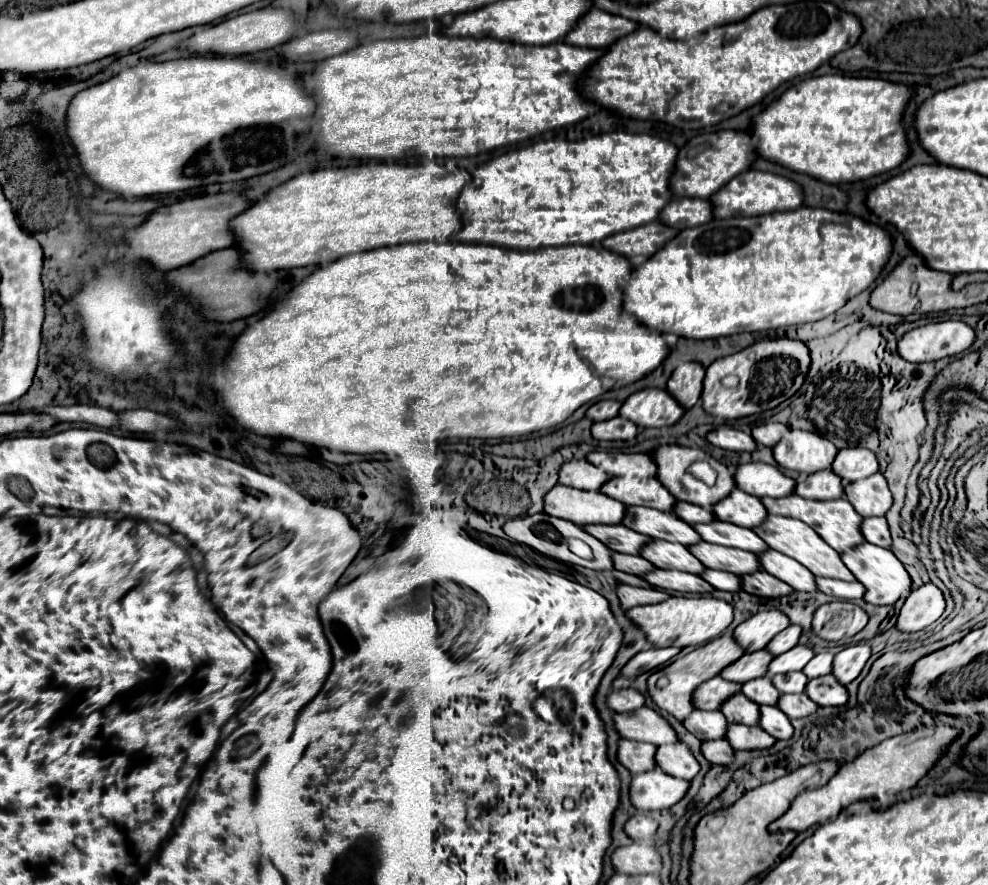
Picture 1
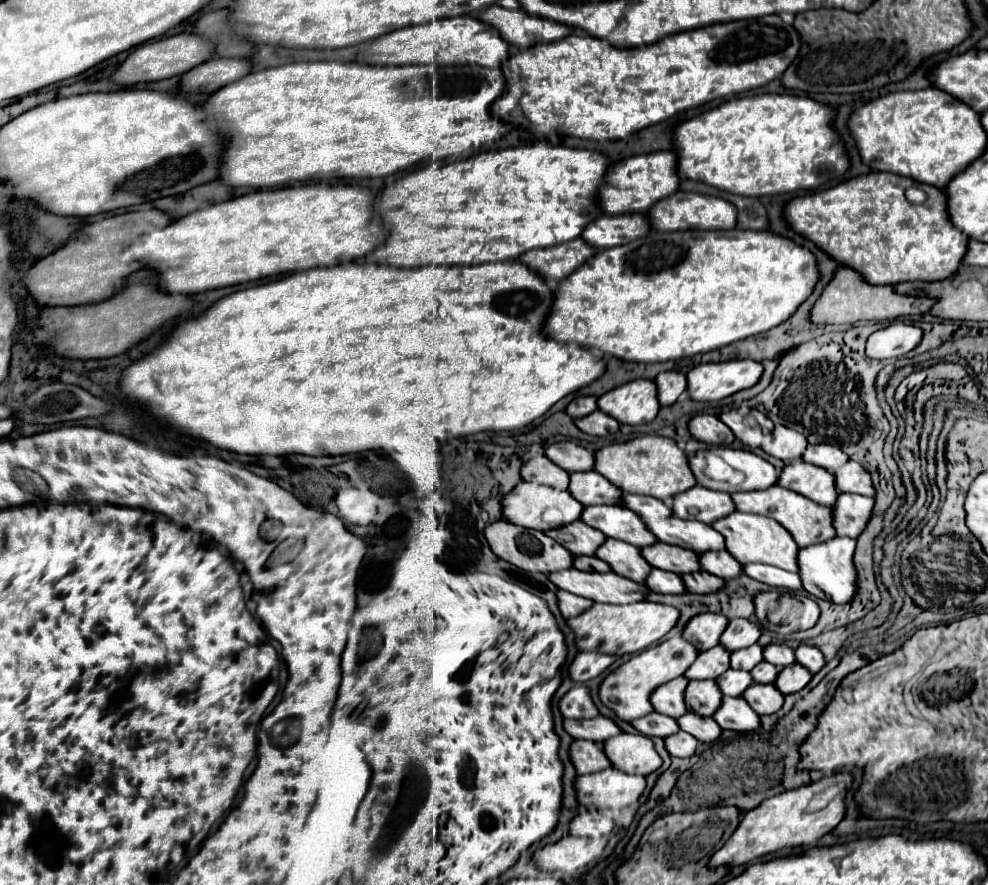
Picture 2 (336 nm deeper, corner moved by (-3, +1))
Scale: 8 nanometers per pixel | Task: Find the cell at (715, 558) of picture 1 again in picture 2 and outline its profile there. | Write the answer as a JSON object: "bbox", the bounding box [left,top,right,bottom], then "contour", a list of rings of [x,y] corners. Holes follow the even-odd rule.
{"bbox":[641,541,699,575],"contour":[[[659,541],[641,549],[641,557],[651,567],[679,573],[679,575],[699,571],[699,565],[695,563],[695,555],[697,553],[687,551],[683,547],[675,547],[675,545],[667,545],[667,543],[659,543]]]}

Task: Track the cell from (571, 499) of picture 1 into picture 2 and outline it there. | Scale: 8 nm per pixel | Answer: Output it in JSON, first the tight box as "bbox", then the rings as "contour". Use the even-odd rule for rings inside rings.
{"bbox":[503,481,583,531],"contour":[[[521,481],[511,489],[503,499],[503,517],[521,527],[531,527],[539,531],[547,531],[549,525],[541,521],[541,513],[549,507],[557,507],[563,511],[563,523],[571,523],[579,519],[583,505],[575,501],[569,491],[555,491],[553,487],[543,487],[537,483]]]}

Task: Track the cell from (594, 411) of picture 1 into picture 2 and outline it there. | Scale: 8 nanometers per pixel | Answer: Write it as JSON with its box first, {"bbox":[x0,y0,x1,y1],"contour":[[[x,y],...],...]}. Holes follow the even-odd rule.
{"bbox":[565,395,597,419],"contour":[[[579,395],[579,397],[575,397],[569,405],[567,405],[567,409],[565,409],[565,413],[569,415],[569,417],[573,417],[573,419],[579,419],[579,417],[585,417],[585,415],[589,415],[589,413],[593,413],[597,409],[597,399],[595,397],[583,397],[583,395]]]}

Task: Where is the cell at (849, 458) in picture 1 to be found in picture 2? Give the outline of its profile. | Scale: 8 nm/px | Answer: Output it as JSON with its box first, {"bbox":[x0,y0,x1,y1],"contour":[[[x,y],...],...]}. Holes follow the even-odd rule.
{"bbox":[801,443,847,473],"contour":[[[827,443],[807,445],[807,449],[805,449],[805,453],[801,455],[801,459],[803,459],[805,463],[825,467],[825,469],[831,471],[831,473],[833,473],[837,467],[841,467],[843,463],[847,463],[847,455],[843,455],[843,451],[839,451],[839,447],[827,445]]]}

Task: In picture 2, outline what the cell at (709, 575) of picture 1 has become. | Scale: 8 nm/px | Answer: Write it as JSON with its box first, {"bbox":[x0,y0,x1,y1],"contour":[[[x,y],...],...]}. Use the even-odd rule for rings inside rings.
{"bbox":[643,569,685,593],"contour":[[[653,569],[643,583],[653,593],[685,593],[685,585],[683,585],[681,577],[675,573],[669,573],[669,571]]]}

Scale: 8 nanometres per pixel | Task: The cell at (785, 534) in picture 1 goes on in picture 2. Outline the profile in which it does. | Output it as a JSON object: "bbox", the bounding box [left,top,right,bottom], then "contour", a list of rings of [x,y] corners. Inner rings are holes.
{"bbox":[711,511,799,571],"contour":[[[733,511],[723,519],[717,519],[711,525],[715,531],[719,531],[725,537],[725,549],[739,561],[739,563],[767,563],[785,571],[797,571],[795,553],[799,551],[797,543],[783,531],[779,523],[775,523],[769,517],[753,515],[753,513],[741,513]]]}

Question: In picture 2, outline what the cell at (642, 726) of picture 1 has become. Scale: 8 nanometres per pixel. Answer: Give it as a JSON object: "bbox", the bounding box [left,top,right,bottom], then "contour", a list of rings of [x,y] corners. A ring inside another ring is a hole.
{"bbox":[563,717,621,743],"contour":[[[593,717],[593,719],[563,719],[563,729],[573,739],[587,739],[595,743],[603,743],[609,737],[621,733],[621,729],[607,717]]]}

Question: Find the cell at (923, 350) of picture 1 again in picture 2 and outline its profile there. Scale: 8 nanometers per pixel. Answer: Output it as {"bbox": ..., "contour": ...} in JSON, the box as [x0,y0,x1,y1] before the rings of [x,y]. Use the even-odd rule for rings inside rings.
{"bbox":[865,323,923,359],"contour":[[[891,323],[869,335],[865,353],[871,359],[893,359],[899,355],[907,355],[911,349],[919,345],[923,331],[915,325]]]}

